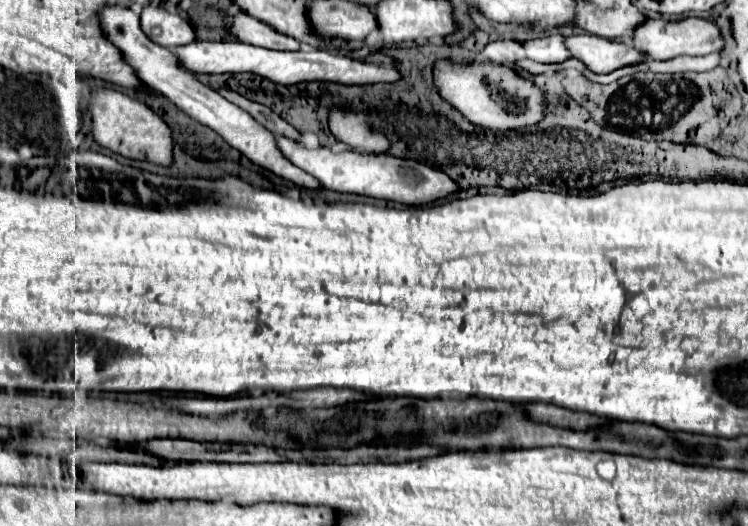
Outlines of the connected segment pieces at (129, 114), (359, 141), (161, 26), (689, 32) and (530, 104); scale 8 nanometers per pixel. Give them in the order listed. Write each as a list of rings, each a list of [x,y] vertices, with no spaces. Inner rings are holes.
[[[94,88],[88,94],[88,112],[92,118],[92,136],[100,146],[124,158],[148,160],[162,166],[168,166],[172,162],[170,128],[144,102],[138,102],[114,88]]]
[[[332,108],[330,112],[330,130],[338,140],[360,152],[384,152],[388,148],[388,142],[382,134],[372,132],[360,120],[360,116],[342,112],[340,108]]]
[[[146,6],[140,18],[142,18],[142,30],[146,32],[146,36],[164,48],[184,46],[196,40],[194,28],[182,16],[168,12],[164,8]]]
[[[686,18],[680,22],[666,22],[666,20],[644,20],[632,32],[632,46],[644,54],[646,60],[672,60],[676,56],[706,56],[712,52],[722,50],[724,42],[720,30],[702,20],[702,18]]]
[[[438,62],[434,76],[442,98],[448,100],[456,110],[460,110],[464,118],[478,126],[486,126],[490,130],[520,130],[536,124],[544,114],[540,90],[510,66]]]

